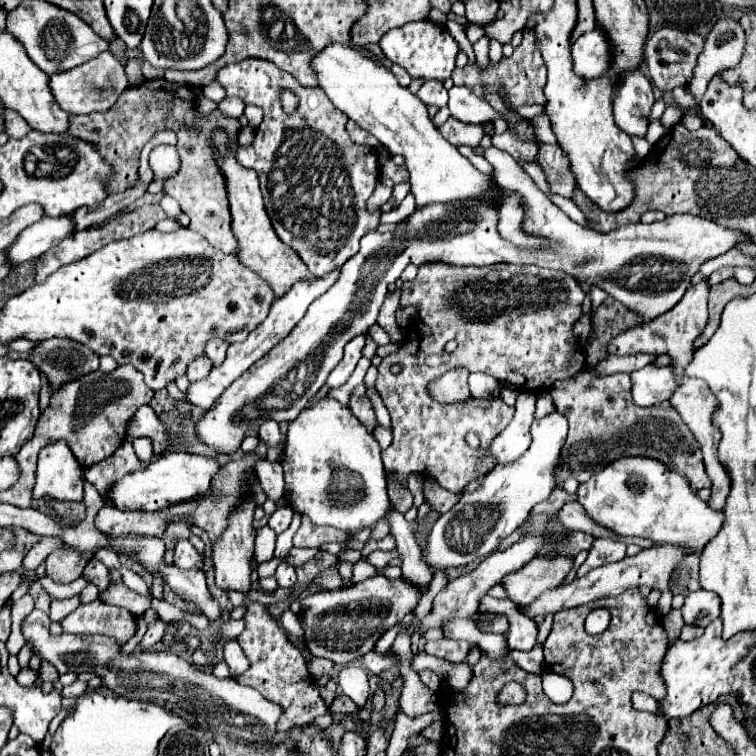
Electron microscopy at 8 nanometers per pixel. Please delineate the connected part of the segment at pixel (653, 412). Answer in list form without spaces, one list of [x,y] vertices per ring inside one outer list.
[[[584,371],[566,381],[558,381],[550,387],[554,407],[570,423],[566,445],[560,453],[556,465],[556,483],[562,485],[566,479],[574,477],[584,483],[592,473],[598,473],[604,465],[612,463],[616,457],[624,455],[648,455],[666,463],[670,471],[688,477],[694,491],[710,487],[708,475],[704,473],[704,463],[700,457],[700,447],[692,437],[690,429],[684,425],[670,401],[658,403],[654,407],[636,407],[630,397],[630,377],[628,373],[614,373],[608,377],[594,377]]]

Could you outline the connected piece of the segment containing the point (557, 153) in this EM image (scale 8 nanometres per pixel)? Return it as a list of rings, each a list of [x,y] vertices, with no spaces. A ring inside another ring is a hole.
[[[542,145],[538,151],[538,163],[548,175],[550,189],[558,195],[572,197],[576,179],[572,177],[572,171],[568,169],[568,159],[564,157],[562,149],[558,145]]]

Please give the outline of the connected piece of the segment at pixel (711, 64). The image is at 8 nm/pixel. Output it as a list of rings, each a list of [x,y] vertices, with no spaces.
[[[720,19],[706,37],[704,49],[698,57],[694,77],[690,81],[690,91],[696,103],[700,103],[708,81],[716,71],[726,71],[736,61],[744,49],[744,31],[736,19]]]

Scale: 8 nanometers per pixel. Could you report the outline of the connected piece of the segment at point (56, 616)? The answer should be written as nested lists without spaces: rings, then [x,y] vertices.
[[[74,595],[70,599],[54,599],[50,603],[50,619],[62,621],[64,615],[68,615],[72,609],[76,609],[76,605],[80,605],[80,595]]]

